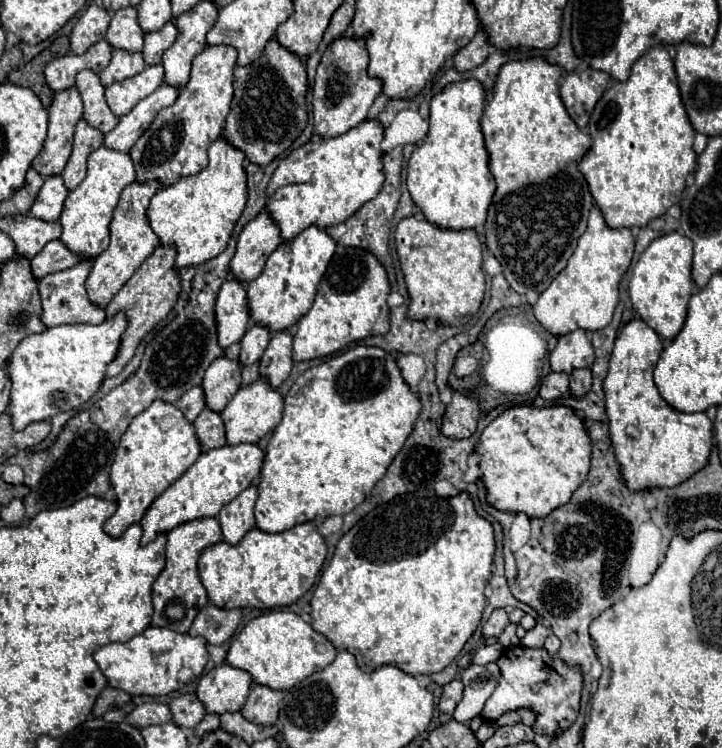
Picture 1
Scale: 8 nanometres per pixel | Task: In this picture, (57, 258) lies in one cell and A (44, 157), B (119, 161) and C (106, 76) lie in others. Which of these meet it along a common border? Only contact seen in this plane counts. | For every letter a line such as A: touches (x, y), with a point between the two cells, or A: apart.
A: apart
B: touches (70, 249)
C: apart

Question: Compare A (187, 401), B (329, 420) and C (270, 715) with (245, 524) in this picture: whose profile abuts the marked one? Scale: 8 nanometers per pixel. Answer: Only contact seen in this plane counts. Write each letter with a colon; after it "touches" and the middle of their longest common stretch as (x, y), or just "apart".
A: apart
B: touches (254, 506)
C: apart

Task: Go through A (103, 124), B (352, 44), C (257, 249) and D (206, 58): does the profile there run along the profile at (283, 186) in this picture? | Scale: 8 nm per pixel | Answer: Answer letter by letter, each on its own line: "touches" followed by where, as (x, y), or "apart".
A: apart
B: touches (342, 132)
C: touches (275, 222)
D: apart

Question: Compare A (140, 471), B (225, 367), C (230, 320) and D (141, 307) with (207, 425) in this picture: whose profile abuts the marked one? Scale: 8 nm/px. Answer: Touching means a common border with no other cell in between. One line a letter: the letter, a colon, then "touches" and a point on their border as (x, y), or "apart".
A: touches (197, 436)
B: touches (213, 410)
C: apart
D: apart

